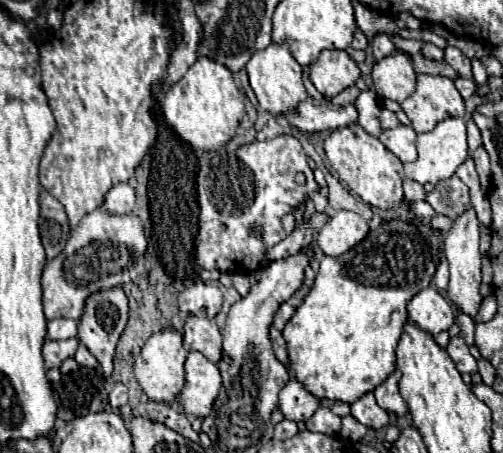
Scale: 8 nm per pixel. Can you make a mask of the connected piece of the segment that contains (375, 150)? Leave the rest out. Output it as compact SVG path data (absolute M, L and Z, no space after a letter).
M358 124L338 128L328 138L324 138L324 152L340 180L370 206L390 210L402 204L402 162L392 152L388 152L388 148L384 148L378 138L366 134Z

